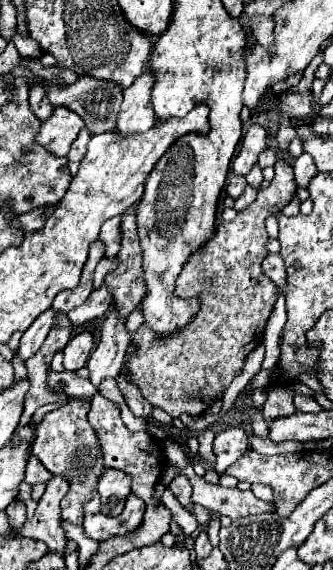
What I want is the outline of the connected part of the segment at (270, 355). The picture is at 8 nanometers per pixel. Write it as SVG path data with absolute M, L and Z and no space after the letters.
M277 287L277 301L273 305L273 311L269 315L265 333L263 333L263 345L265 345L265 361L263 361L263 369L273 369L279 357L279 335L283 331L285 325L285 295L281 293L281 289Z

